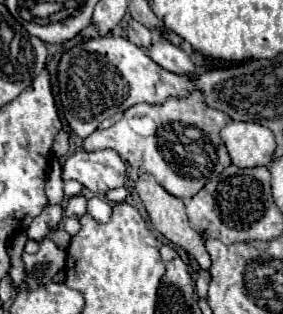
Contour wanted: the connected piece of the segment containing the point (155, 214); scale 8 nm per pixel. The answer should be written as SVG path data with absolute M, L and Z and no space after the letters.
M142 173L142 175L140 175L140 179L138 179L138 183L136 183L136 191L138 191L138 195L140 195L140 199L142 199L142 203L144 203L146 211L148 211L148 217L150 217L150 221L154 223L154 227L156 227L168 241L172 241L174 245L178 245L178 247L182 247L186 253L190 253L190 255L198 261L198 265L200 265L202 269L210 269L210 255L208 255L208 251L204 249L204 239L202 239L198 233L194 233L194 229L190 229L182 199L170 195L162 185L156 183L156 179L154 179L150 173Z

